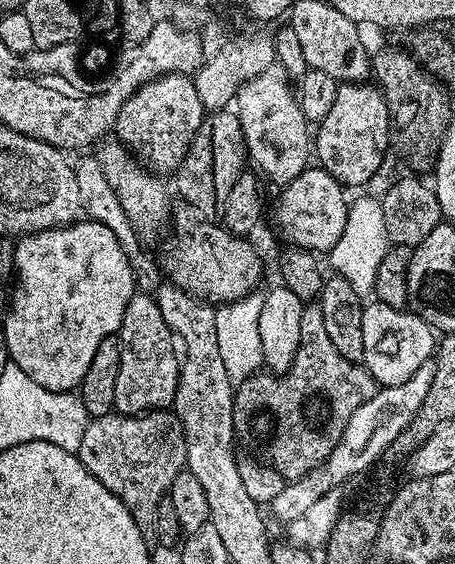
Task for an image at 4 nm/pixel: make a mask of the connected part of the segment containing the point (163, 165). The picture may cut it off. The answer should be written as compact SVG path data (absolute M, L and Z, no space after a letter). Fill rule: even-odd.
M164 75L152 79L150 83L140 87L134 95L127 97L123 109L119 109L117 114L115 135L146 168L157 173L162 173L161 171L173 173L183 161L183 157L187 157L191 141L195 141L195 133L205 120L206 114L207 110L199 101L199 92L194 80L189 75Z

